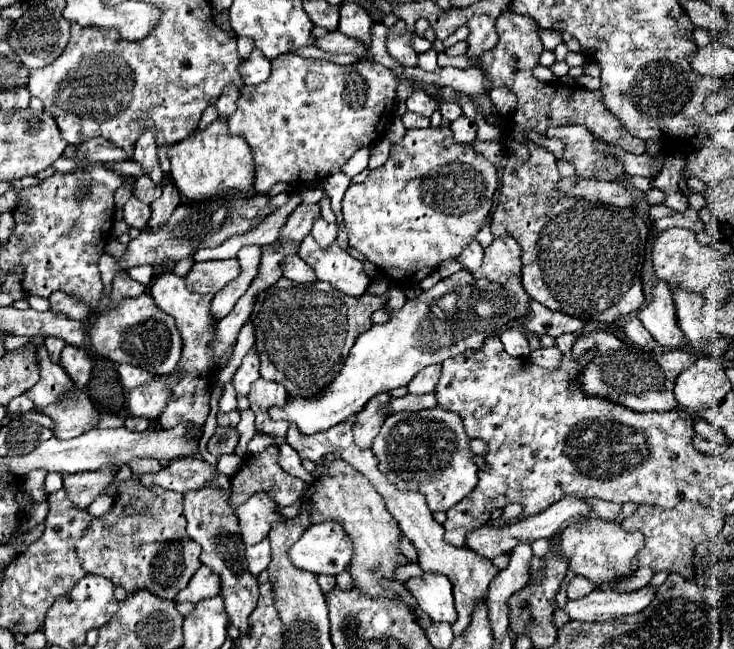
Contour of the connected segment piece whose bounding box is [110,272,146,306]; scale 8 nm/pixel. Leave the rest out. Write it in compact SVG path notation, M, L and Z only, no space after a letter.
M124 272L124 274L120 274L120 276L114 278L114 288L112 288L112 292L110 292L110 302L112 302L112 306L116 306L116 304L120 304L124 298L136 298L136 296L140 296L140 294L144 294L144 292L146 292L146 286L142 286L142 284L136 282L136 280L132 280L132 278Z

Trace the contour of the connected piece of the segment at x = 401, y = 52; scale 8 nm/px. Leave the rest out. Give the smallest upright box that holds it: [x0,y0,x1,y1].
[386,20,418,66]

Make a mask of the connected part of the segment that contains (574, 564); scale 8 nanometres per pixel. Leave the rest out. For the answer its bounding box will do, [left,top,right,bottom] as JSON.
[558,522,644,586]

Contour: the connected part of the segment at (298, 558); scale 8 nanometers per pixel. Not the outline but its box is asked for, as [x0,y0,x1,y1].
[288,522,352,574]

